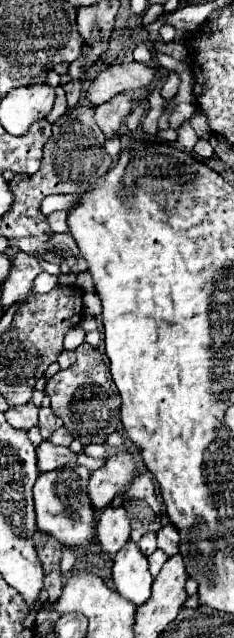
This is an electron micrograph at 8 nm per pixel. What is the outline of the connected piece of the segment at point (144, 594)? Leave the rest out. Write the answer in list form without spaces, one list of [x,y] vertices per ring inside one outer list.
[[[128,540],[126,546],[114,554],[112,580],[116,584],[116,592],[136,606],[150,598],[152,576],[148,560],[134,542]]]

